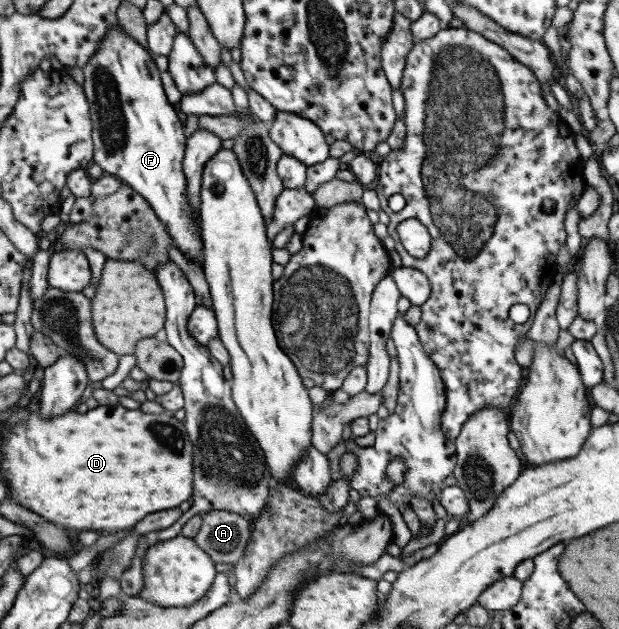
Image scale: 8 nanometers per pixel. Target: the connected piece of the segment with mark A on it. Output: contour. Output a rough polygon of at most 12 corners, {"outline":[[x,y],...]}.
{"outline":[[202,514],[193,538],[214,563],[236,563],[251,538],[249,518]]}

